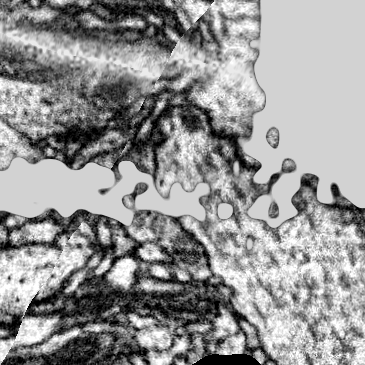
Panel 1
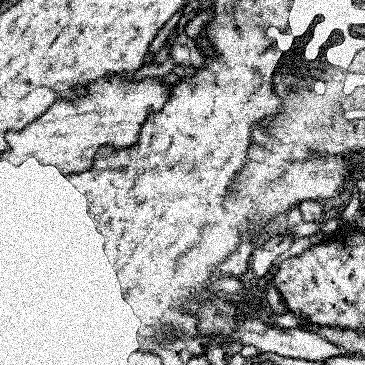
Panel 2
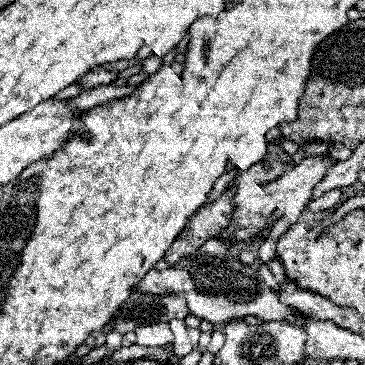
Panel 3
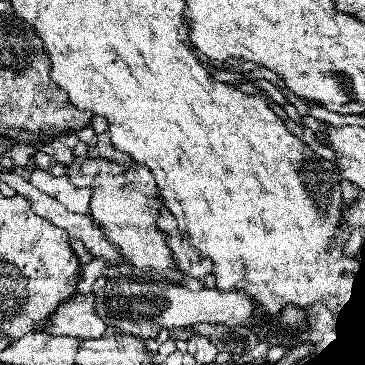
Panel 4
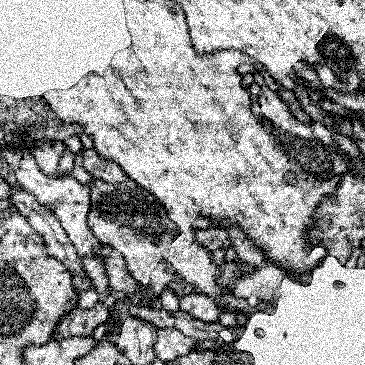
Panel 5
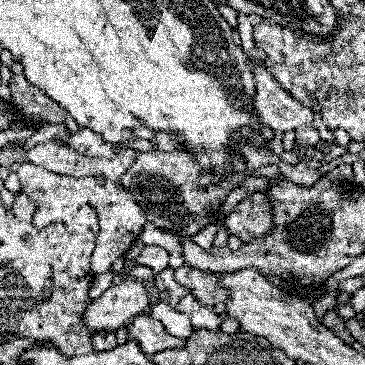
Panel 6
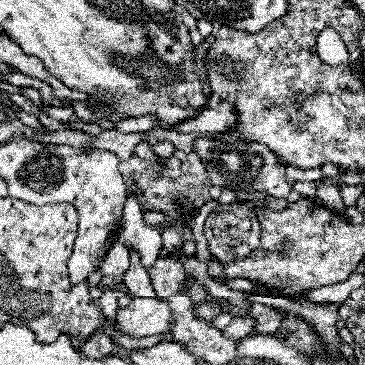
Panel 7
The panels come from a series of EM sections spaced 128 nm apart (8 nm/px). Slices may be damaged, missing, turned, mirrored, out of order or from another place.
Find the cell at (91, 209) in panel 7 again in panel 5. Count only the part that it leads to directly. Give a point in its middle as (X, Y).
(69, 199)

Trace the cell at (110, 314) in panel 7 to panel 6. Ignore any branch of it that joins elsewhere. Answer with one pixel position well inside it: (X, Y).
(102, 283)

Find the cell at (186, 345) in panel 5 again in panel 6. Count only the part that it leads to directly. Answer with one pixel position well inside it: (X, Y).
(178, 325)

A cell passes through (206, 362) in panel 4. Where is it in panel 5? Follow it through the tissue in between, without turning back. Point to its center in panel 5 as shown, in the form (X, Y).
(201, 308)

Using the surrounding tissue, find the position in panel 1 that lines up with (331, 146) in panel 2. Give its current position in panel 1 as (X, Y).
(22, 136)

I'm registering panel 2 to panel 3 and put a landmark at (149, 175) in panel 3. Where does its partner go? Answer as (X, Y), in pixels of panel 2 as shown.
(170, 168)

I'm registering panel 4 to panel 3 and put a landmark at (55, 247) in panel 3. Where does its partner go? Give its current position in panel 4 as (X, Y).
(297, 259)

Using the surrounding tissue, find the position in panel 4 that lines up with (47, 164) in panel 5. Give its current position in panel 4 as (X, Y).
(57, 154)

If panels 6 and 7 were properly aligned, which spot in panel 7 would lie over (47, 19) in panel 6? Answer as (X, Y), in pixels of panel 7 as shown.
(39, 1)

